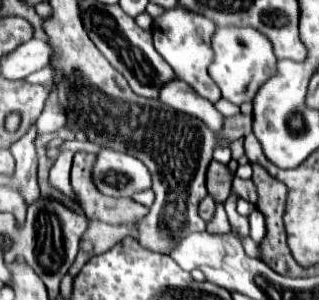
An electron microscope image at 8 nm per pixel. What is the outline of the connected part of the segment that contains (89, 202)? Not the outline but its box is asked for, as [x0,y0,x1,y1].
[71,152,147,224]

